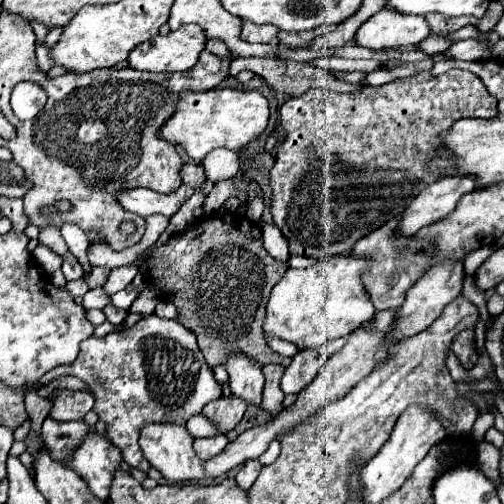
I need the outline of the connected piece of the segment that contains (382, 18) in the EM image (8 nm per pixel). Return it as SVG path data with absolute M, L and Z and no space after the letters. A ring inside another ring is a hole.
M381 9L357 29L355 43L373 51L381 51L421 43L429 33L431 31L425 17Z

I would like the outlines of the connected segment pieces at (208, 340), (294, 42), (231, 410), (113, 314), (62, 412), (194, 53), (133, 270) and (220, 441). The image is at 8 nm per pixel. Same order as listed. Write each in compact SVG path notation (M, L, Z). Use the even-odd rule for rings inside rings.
M225 209L201 215L199 219L193 219L193 225L189 223L183 231L171 235L161 247L153 249L147 257L147 267L147 283L151 287L157 285L157 289L161 289L161 297L165 301L169 299L177 307L177 321L195 333L197 345L211 367L225 365L231 353L243 353L253 359L259 367L265 367L269 363L279 363L287 367L291 363L291 357L275 353L263 337L263 319L269 293L289 269L289 263L277 261L265 251L259 223L249 221L245 215L231 213Z
M321 25L321 27L317 27L317 29L303 31L303 33L279 31L279 33L277 33L277 39L279 39L279 43L285 45L285 47L299 47L299 49L303 49L303 47L307 47L315 37L325 35L325 33L329 33L329 27L327 27L327 25Z
M231 395L229 399L217 399L211 401L211 405L207 405L203 409L203 415L217 427L219 433L229 433L243 417L247 409L247 403L235 395Z
M107 305L107 307L103 309L103 313L105 313L105 317L107 317L107 321L109 321L111 325L121 325L123 319L127 317L127 311L125 311L125 309L119 309L119 307L113 307L113 305Z
M61 389L53 401L51 417L57 421L77 421L83 419L93 409L95 397L91 393Z
M183 25L177 31L169 31L167 35L157 35L153 39L145 41L143 45L135 47L127 61L133 69L139 69L139 71L157 71L157 73L161 73L161 71L187 71L199 61L199 55L205 49L205 43L207 43L205 31L199 25Z
M137 265L117 267L117 269L113 269L113 271L111 271L111 275L109 275L107 283L103 285L103 289L105 289L109 295L113 295L113 293L117 293L117 291L125 289L125 287L133 281L133 277L135 277L135 275L137 275Z
M225 435L203 437L203 439L195 439L195 441L193 441L193 449L195 449L195 453L197 453L199 459L207 461L207 459L219 455L219 453L225 449L227 443L229 443L229 439L227 439Z

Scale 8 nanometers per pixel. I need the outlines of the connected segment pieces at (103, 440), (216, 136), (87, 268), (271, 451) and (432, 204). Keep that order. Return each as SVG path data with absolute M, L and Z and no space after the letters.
M91 433L85 437L83 445L67 459L65 465L73 467L89 485L89 491L101 499L109 499L109 485L113 471L121 465L121 451L111 445L111 441L101 433Z
M219 87L209 91L185 91L177 99L173 115L159 129L159 137L181 145L187 155L201 163L201 159L217 147L241 151L245 145L255 141L267 127L269 103L257 91L239 91L231 87Z
M63 223L63 225L61 225L61 235L63 235L69 251L79 259L79 263L81 263L81 267L83 267L83 277L87 277L93 267L91 267L91 263L89 263L89 259L87 259L87 247L89 247L89 243L87 243L85 231L79 229L77 225Z
M275 439L275 441L271 441L271 443L269 443L269 447L265 449L265 453L261 455L261 459L259 459L259 461L261 461L263 465L271 465L271 463L277 459L279 451L281 451L281 445L279 445L279 441Z
M443 177L431 183L401 213L397 221L397 235L409 237L415 235L421 227L445 219L455 209L457 201L465 193L471 193L473 187L475 183L471 177Z

